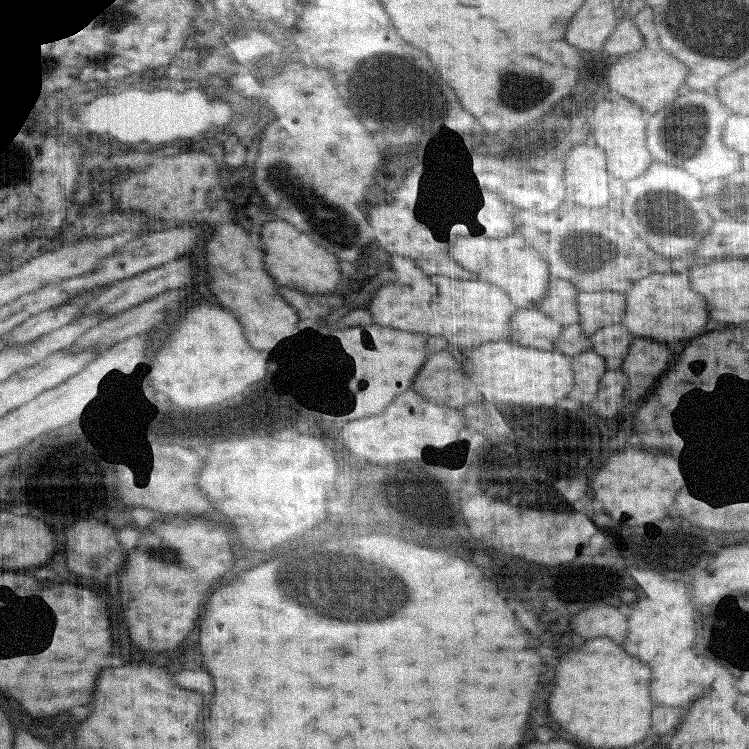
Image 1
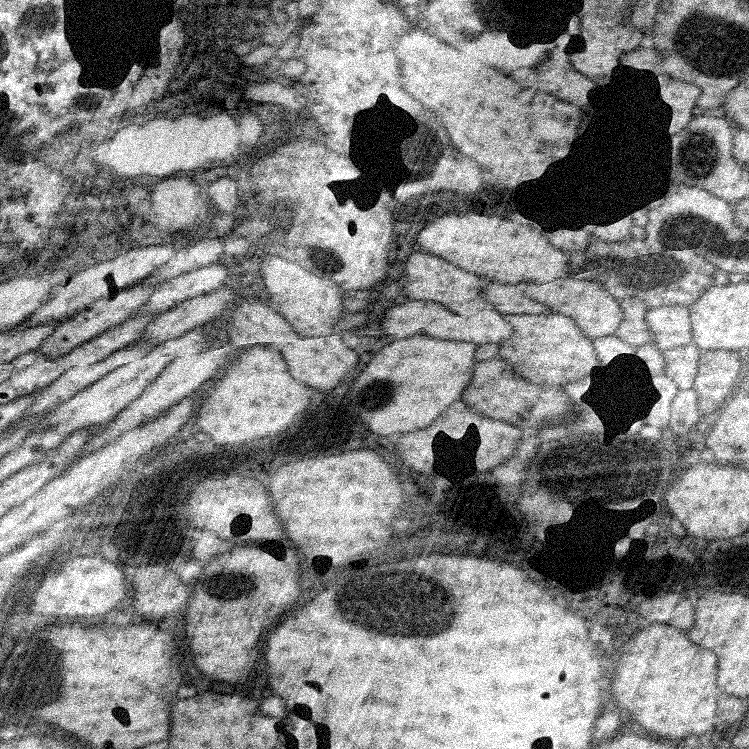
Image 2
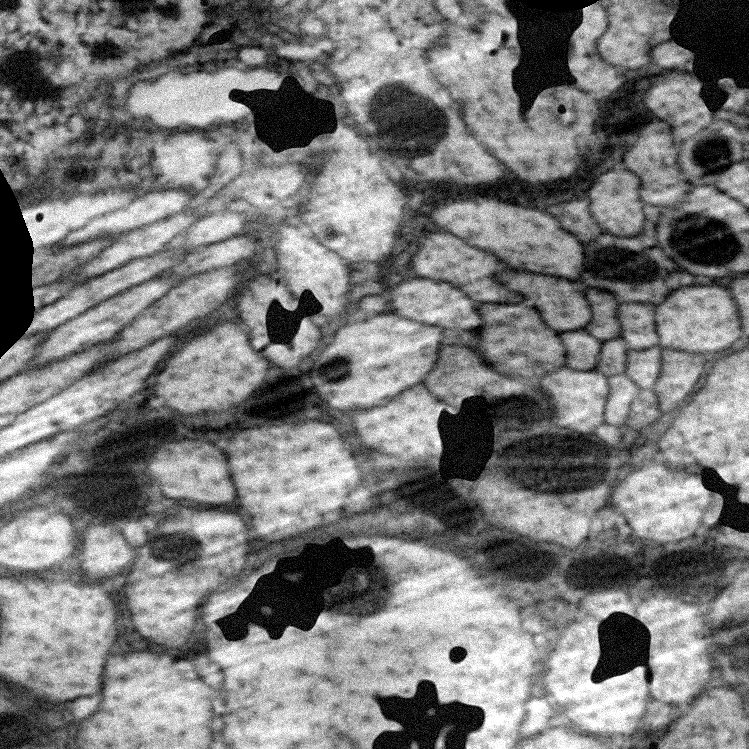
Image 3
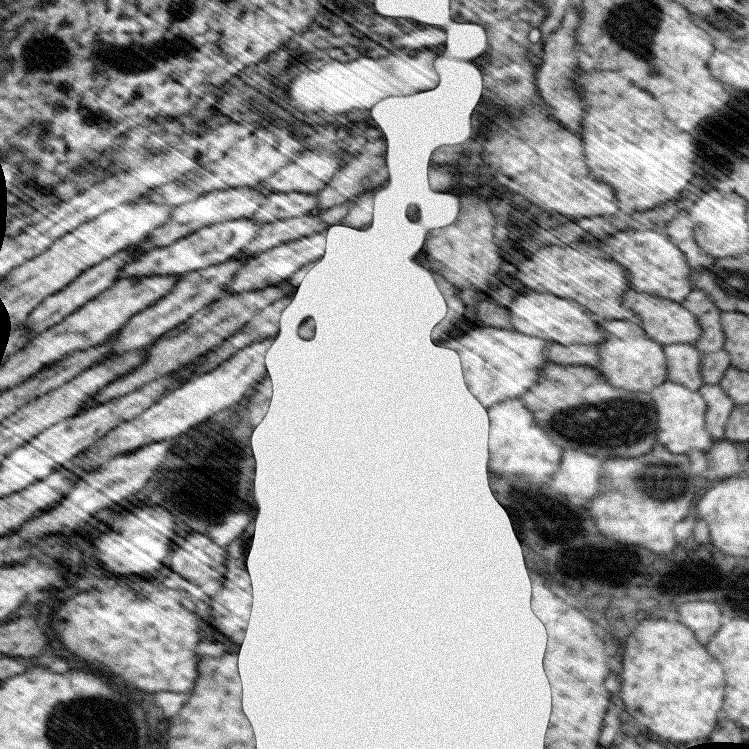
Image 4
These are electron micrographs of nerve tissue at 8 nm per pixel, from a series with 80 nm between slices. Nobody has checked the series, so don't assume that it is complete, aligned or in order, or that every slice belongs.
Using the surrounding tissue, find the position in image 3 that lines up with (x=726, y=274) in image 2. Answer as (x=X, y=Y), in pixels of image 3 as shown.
(x=689, y=277)

